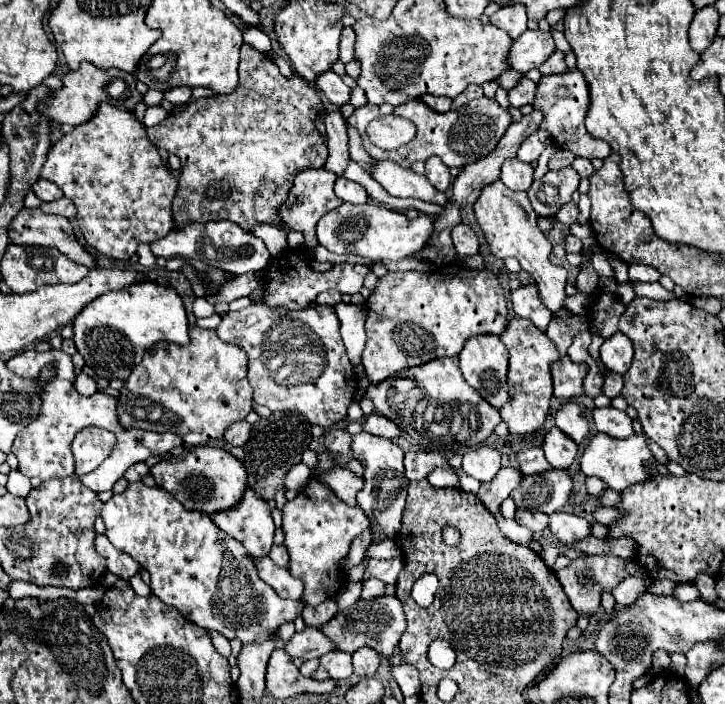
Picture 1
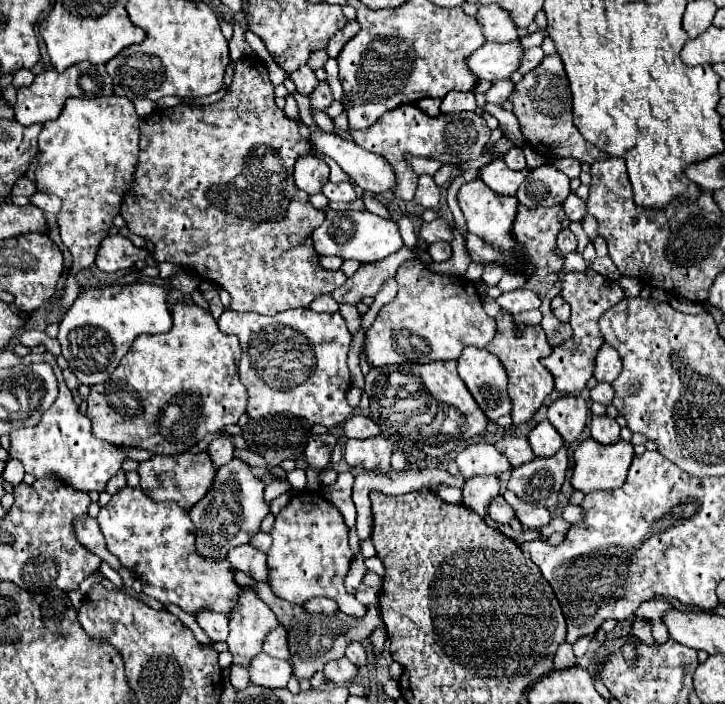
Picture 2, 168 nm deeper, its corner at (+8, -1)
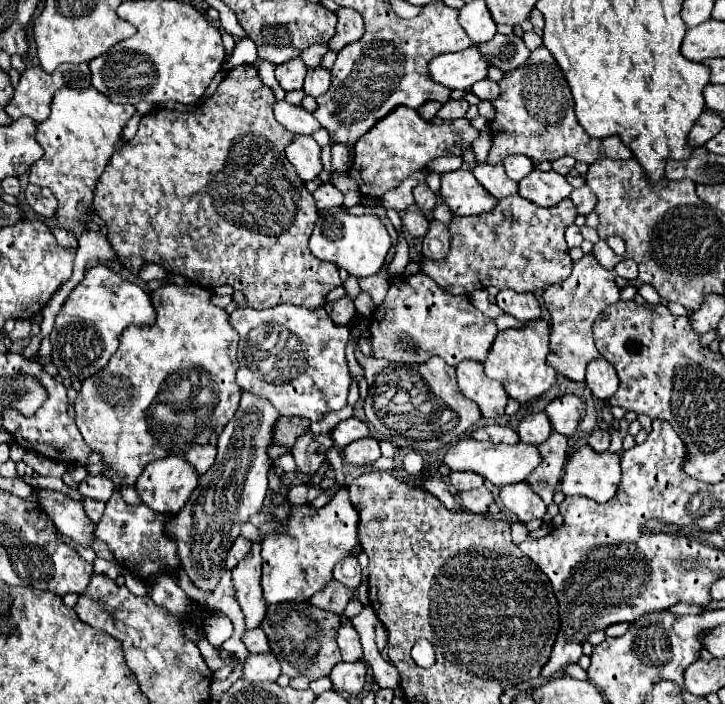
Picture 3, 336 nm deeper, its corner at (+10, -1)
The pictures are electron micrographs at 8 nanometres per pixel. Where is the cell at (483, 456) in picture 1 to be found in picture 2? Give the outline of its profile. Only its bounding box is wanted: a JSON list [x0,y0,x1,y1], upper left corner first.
[455,444,509,478]

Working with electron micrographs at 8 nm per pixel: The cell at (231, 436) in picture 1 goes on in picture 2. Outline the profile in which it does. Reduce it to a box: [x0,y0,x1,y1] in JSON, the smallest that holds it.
[209,436,235,468]

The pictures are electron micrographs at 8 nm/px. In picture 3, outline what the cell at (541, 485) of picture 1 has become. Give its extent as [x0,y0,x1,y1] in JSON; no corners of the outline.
[527,432,567,504]

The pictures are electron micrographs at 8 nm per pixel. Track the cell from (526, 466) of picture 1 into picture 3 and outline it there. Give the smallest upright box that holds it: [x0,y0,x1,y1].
[471,424,519,444]

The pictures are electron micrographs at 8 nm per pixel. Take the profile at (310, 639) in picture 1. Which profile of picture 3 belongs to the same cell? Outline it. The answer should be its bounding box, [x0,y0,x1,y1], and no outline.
[243,628,269,652]

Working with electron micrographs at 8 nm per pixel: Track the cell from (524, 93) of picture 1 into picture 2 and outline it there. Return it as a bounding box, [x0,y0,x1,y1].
[485,80,515,106]

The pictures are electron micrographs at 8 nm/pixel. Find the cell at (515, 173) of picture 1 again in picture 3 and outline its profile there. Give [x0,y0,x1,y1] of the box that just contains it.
[473,164,517,198]

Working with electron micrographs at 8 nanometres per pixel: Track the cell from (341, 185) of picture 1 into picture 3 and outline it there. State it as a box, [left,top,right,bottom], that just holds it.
[313,184,343,210]

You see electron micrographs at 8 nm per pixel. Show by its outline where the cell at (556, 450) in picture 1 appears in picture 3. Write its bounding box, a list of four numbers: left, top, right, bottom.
[517,412,551,446]

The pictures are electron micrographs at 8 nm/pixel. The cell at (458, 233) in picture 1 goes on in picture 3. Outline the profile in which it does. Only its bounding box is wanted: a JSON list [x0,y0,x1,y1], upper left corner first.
[401,212,429,238]

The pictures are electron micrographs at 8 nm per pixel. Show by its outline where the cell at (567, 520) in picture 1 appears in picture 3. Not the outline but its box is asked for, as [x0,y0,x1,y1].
[499,480,547,524]

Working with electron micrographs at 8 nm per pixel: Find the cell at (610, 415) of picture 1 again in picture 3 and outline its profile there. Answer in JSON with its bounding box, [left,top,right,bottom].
[587,428,611,452]

